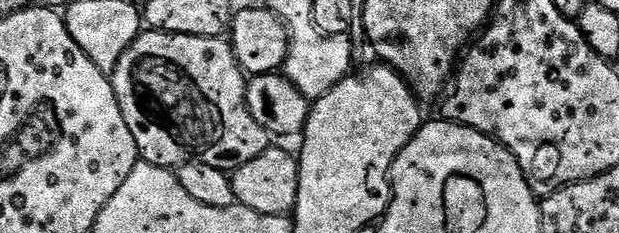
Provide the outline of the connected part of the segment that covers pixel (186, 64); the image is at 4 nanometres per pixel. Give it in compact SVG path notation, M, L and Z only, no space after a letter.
M144 30L131 43L129 50L125 50L125 54L121 54L121 62L117 62L115 71L110 73L109 79L115 87L117 102L121 106L121 114L125 114L125 126L129 126L129 134L133 134L133 142L137 142L137 150L142 163L172 170L178 169L180 164L204 164L230 174L236 168L245 166L245 162L253 162L253 158L260 156L269 146L269 133L251 117L251 111L247 108L248 77L240 68L235 52L226 39L218 36L190 36L189 34Z

